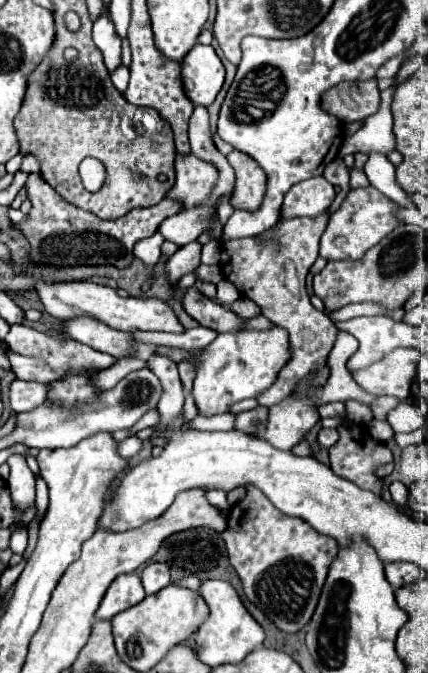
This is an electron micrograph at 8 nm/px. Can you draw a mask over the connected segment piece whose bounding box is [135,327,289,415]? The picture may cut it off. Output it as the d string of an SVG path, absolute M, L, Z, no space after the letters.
M273 327L271 331L253 331L241 329L235 333L221 333L217 339L199 351L181 351L181 349L167 349L159 345L135 345L135 353L139 359L147 359L151 351L161 351L169 355L173 361L181 361L187 355L199 355L197 377L193 383L193 399L197 405L199 415L221 415L229 413L229 407L241 399L251 399L261 395L271 387L277 379L277 373L289 359L289 337L287 331L281 327Z

